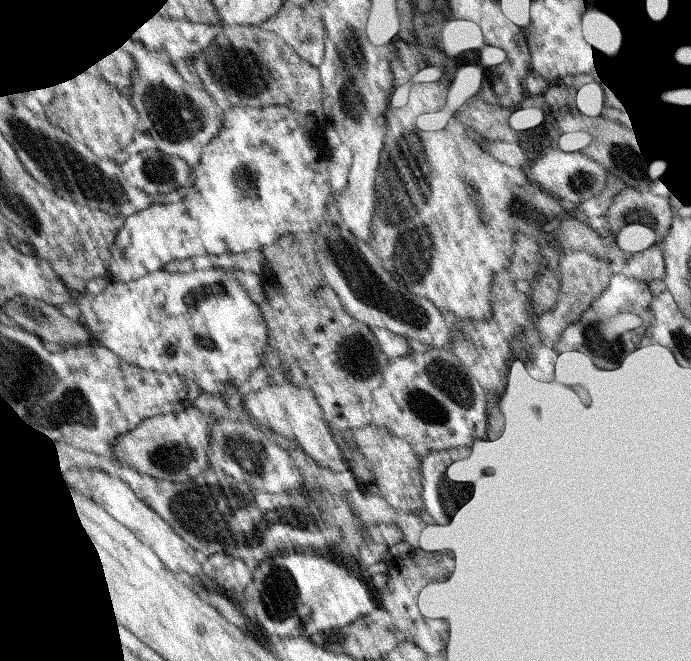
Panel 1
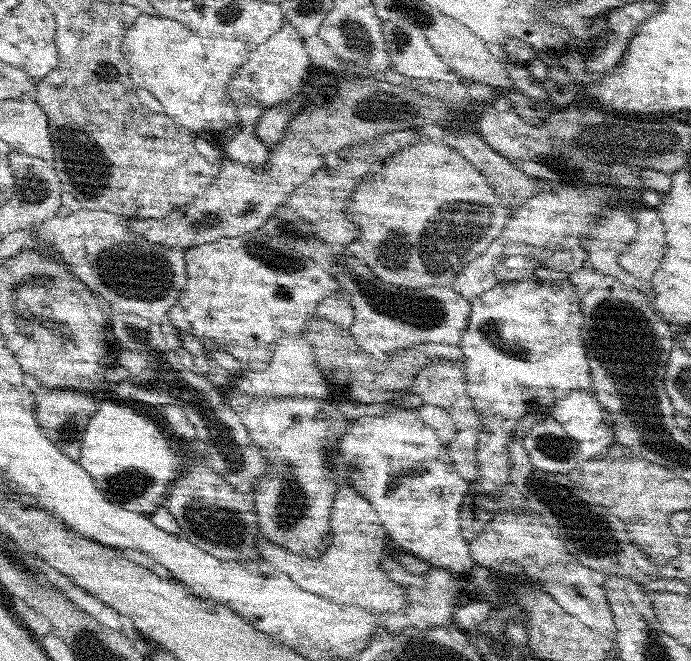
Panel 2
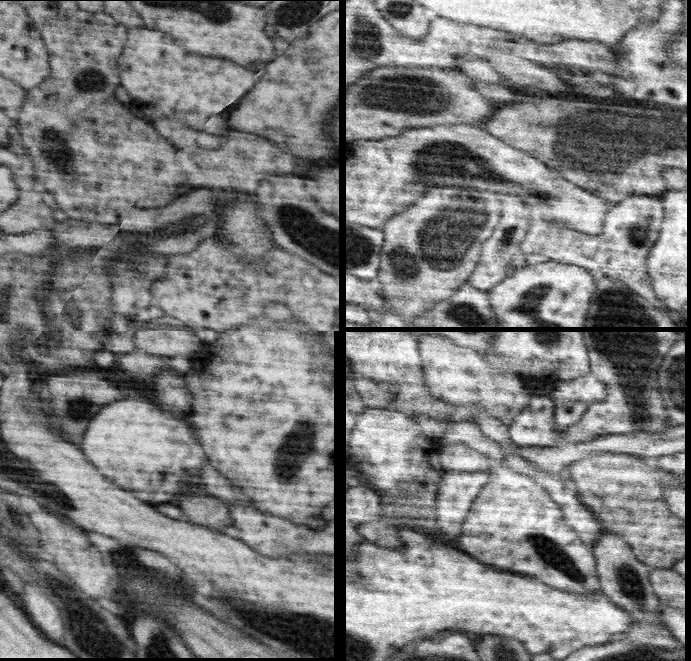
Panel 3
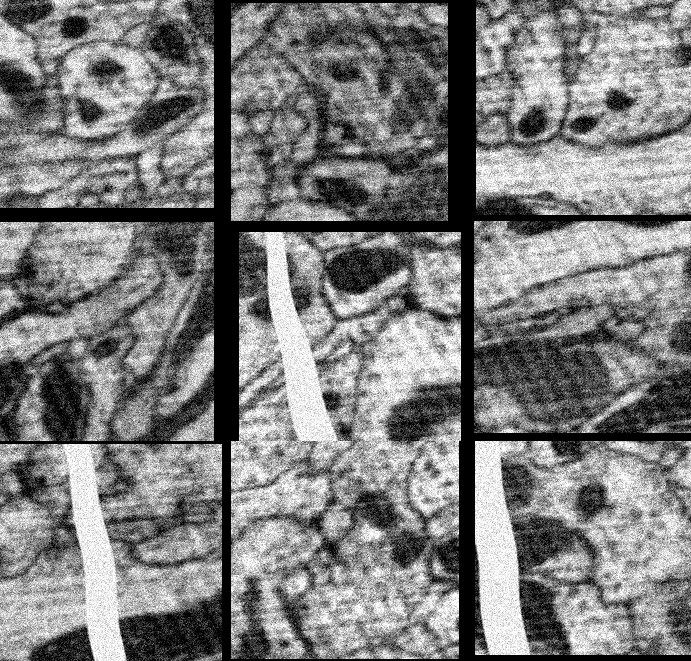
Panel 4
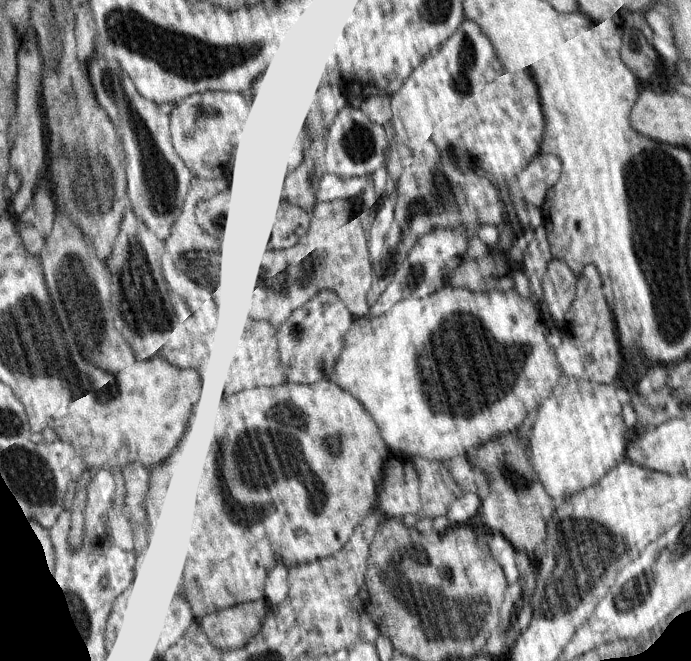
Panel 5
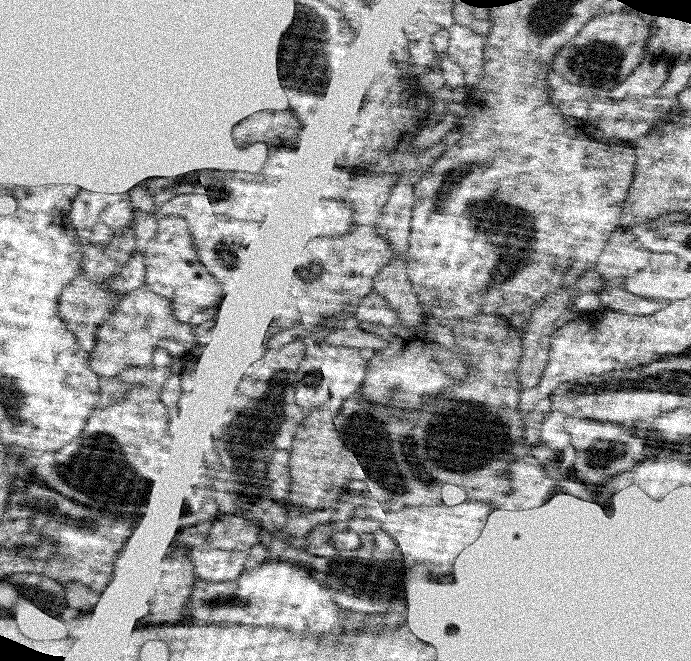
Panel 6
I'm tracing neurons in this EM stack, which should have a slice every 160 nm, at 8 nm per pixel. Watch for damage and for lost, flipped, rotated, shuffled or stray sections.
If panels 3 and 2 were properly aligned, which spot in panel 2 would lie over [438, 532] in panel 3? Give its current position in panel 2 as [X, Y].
[437, 540]

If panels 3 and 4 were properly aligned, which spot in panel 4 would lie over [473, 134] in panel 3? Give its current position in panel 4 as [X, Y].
[676, 362]

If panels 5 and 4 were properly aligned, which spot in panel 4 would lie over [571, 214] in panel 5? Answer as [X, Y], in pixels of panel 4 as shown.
[64, 567]

